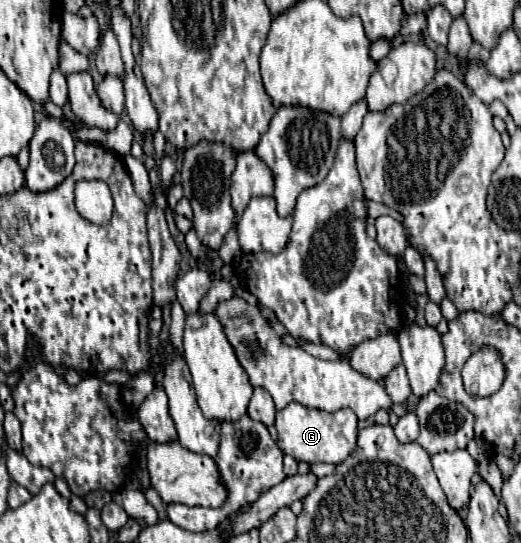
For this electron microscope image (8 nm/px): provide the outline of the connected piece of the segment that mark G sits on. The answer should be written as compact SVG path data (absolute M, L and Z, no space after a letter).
M290 403L284 409L276 411L276 429L278 429L278 447L282 453L292 455L296 461L312 463L342 463L356 447L358 437L358 419L350 409L336 413L326 413L318 409L304 407L300 403Z

